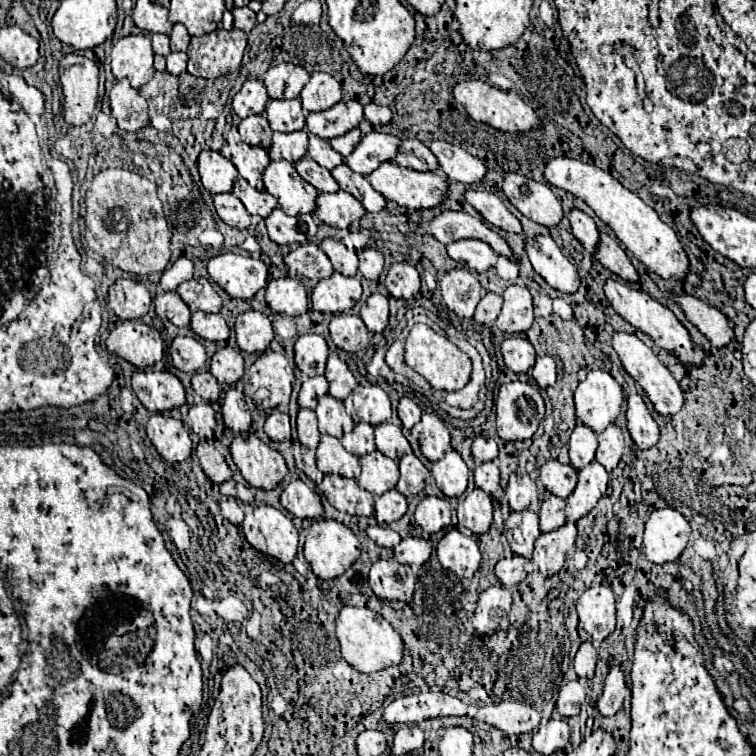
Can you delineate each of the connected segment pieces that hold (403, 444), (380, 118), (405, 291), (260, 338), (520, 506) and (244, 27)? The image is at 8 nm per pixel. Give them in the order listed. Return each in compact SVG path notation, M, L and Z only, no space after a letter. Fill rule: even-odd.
M384 422L376 426L376 448L382 454L388 454L388 458L392 460L400 460L404 454L412 452L408 440L402 434L402 428L392 422Z
M366 104L364 106L364 116L370 120L374 126L384 126L392 120L392 110L386 106L376 106L376 104Z
M408 262L392 264L392 268L388 270L388 276L386 276L386 288L388 288L390 296L394 296L394 298L404 298L404 300L412 298L420 290L418 270Z
M244 312L236 318L236 338L238 338L238 348L254 354L254 352L264 352L268 344L272 342L272 324L262 312Z
M514 472L514 474L510 474L505 496L508 498L512 510L516 510L516 512L526 510L530 506L532 498L536 496L536 482L528 474Z
M248 6L234 8L232 14L234 14L234 28L238 28L238 30L248 34L256 26L256 14Z

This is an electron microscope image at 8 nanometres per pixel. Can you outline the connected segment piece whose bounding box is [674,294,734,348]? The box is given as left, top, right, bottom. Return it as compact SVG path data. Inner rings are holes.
M684 294L684 296L674 296L674 300L682 306L684 314L688 316L688 320L692 324L696 324L712 342L712 346L716 348L724 348L734 340L734 332L732 326L728 322L728 318L718 310L708 306L706 302Z

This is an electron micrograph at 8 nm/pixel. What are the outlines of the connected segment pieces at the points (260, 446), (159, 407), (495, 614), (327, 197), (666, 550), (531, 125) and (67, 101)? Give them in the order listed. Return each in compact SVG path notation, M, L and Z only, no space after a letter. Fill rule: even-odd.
M240 434L230 444L230 454L242 478L262 490L276 488L288 474L284 458L256 434Z
M144 372L132 374L132 390L150 412L164 412L178 408L186 402L182 382L170 372Z
M496 584L484 590L478 598L478 608L472 616L474 628L480 634L490 634L498 628L508 628L508 612L512 604L512 594L504 586Z
M344 190L334 194L320 194L318 196L318 210L316 216L334 228L348 228L354 220L360 220L366 214L364 206Z
M674 508L654 510L644 530L644 552L650 562L674 562L690 538L688 520Z
M464 80L454 86L454 98L466 108L468 116L476 122L484 122L500 132L528 132L536 130L540 126L538 116L534 110L522 102L522 98L516 92L504 92L496 86L488 86L482 80Z
M72 52L60 60L60 84L64 92L64 120L72 126L86 124L98 100L98 66L94 60Z

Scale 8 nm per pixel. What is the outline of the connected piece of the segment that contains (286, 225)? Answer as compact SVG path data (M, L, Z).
M280 208L272 210L272 214L266 218L266 226L268 226L270 238L280 246L304 244L316 234L316 224L310 214L294 218L294 216L284 214L284 210Z

